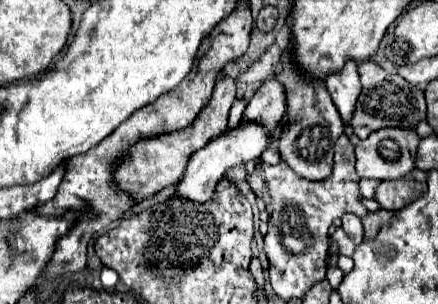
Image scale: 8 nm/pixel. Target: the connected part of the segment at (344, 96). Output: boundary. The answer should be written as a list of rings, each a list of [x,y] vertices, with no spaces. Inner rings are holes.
[[[346,60],[346,64],[342,66],[342,70],[338,72],[330,72],[326,78],[326,88],[342,116],[344,122],[350,120],[352,112],[354,112],[354,104],[356,98],[362,90],[360,86],[360,76],[358,76],[358,64],[354,60]]]

